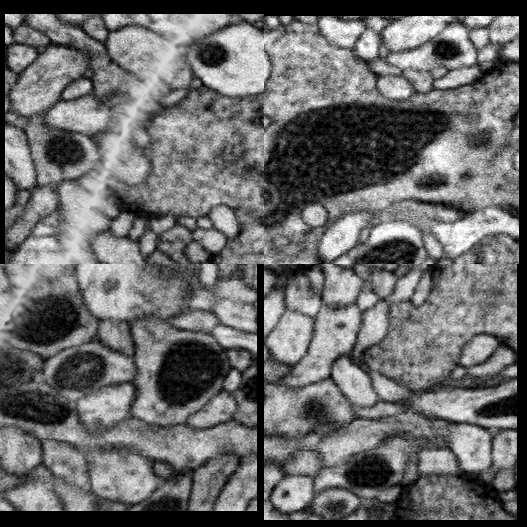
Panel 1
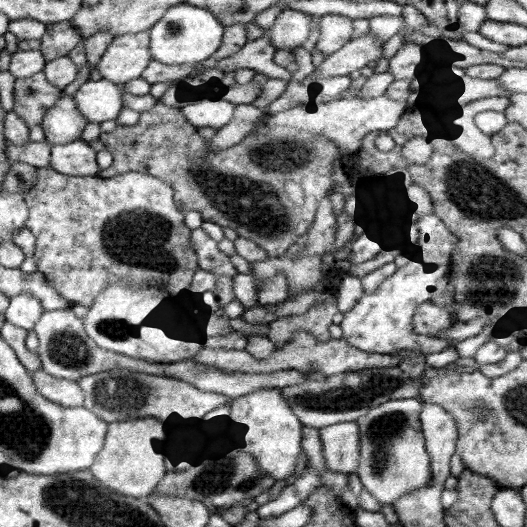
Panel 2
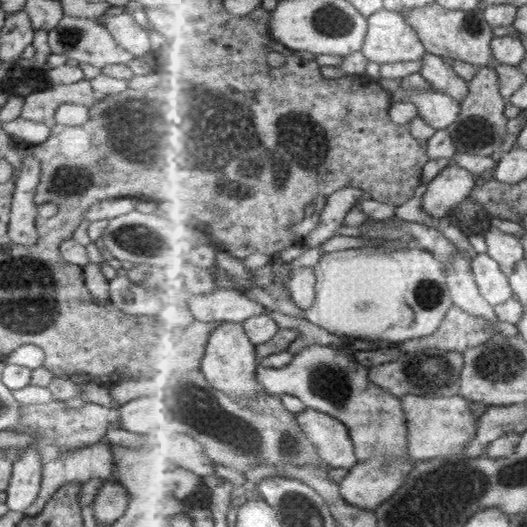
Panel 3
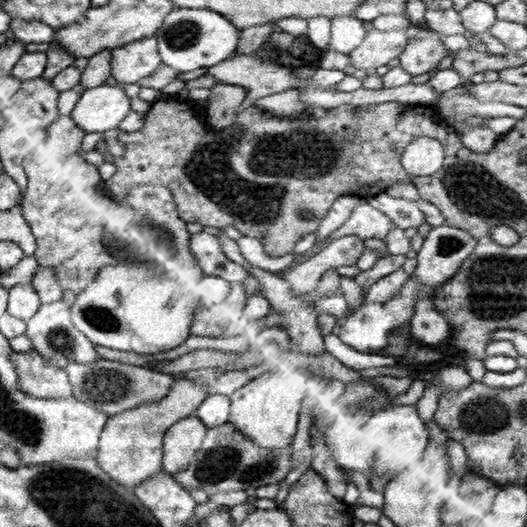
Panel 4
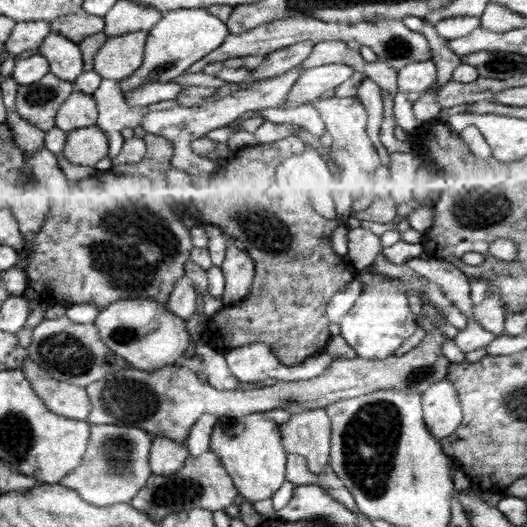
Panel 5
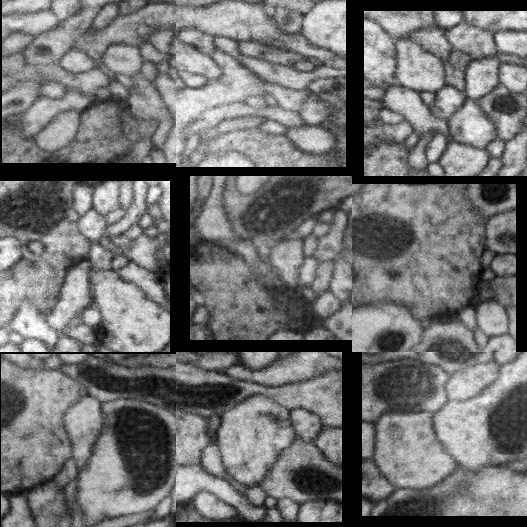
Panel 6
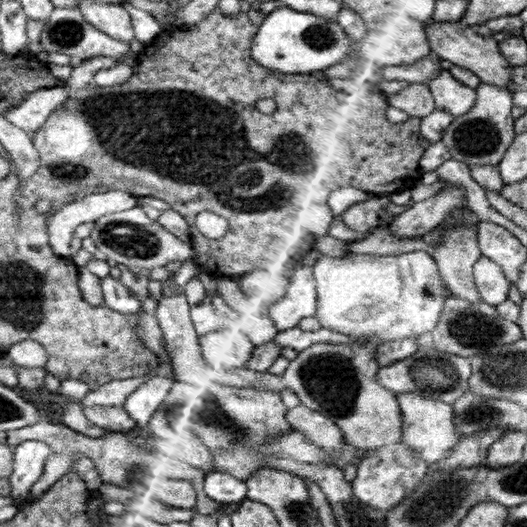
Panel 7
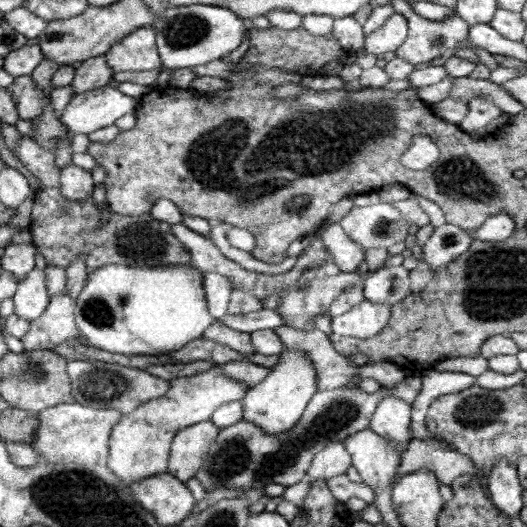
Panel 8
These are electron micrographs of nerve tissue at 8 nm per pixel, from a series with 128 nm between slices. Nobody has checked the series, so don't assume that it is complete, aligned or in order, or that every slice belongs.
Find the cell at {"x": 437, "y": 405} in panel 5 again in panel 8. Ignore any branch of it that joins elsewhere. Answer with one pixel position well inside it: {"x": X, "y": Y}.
{"x": 416, "y": 498}

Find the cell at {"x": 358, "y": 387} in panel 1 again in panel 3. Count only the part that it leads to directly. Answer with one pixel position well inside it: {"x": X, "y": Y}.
{"x": 140, "y": 417}

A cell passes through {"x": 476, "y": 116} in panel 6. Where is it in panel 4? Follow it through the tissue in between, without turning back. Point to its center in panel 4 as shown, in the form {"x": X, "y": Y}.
{"x": 64, "y": 137}

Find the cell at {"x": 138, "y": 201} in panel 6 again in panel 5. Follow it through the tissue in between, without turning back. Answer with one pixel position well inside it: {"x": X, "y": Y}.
{"x": 369, "y": 94}

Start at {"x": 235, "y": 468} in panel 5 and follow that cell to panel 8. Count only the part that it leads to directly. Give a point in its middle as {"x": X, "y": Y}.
{"x": 275, "y": 404}

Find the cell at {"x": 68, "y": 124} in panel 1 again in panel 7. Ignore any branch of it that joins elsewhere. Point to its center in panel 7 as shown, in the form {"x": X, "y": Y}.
{"x": 448, "y": 94}

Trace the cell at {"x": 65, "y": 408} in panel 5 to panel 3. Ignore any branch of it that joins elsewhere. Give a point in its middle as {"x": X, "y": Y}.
{"x": 504, "y": 371}

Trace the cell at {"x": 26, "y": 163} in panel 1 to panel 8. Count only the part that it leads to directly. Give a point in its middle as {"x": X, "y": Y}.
{"x": 11, "y": 188}

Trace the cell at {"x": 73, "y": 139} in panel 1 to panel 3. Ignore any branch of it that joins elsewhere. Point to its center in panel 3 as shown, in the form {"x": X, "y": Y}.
{"x": 480, "y": 130}

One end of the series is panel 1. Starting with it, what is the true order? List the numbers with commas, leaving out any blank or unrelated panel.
1, 7, 3, 8, 4, 2, 6, 5

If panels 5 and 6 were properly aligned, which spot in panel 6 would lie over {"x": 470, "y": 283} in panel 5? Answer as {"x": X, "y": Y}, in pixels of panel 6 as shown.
{"x": 41, "y": 287}

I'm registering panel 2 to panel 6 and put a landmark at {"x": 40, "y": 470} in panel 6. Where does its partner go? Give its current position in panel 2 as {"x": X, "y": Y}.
{"x": 486, "y": 468}

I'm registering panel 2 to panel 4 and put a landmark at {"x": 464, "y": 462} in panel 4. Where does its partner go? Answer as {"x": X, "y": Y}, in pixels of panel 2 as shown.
{"x": 460, "y": 457}

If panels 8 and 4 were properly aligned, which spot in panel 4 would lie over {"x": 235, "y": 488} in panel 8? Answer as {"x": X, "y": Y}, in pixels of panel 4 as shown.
{"x": 230, "y": 484}

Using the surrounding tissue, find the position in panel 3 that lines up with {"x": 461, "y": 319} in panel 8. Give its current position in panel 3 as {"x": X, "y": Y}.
{"x": 65, "y": 328}

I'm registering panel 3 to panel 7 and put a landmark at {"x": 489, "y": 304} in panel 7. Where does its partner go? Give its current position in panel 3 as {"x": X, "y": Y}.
{"x": 486, "y": 300}

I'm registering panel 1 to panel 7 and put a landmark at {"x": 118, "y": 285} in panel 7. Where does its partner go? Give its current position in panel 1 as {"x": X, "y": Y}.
{"x": 390, "y": 280}

